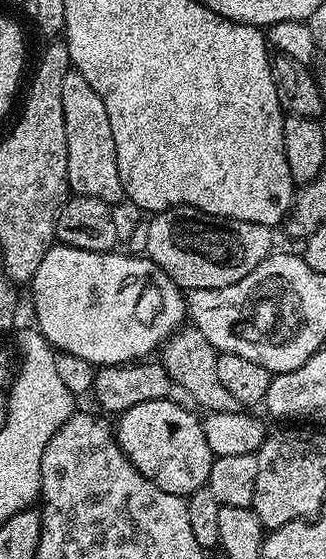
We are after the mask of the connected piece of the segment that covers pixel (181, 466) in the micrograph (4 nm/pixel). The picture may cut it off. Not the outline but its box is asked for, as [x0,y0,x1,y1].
[115,398,214,497]

